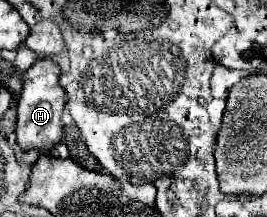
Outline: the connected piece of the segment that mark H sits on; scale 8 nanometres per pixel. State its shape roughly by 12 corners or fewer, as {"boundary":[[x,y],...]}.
{"boundary":[[39,59],[17,103],[21,149],[63,139],[61,69]]}

